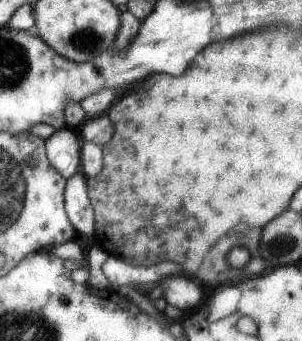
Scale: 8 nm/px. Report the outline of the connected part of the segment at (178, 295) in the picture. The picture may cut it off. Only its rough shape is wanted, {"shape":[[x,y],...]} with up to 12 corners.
{"shape":[[174,275],[159,283],[167,303],[192,312],[204,291],[188,277]]}

